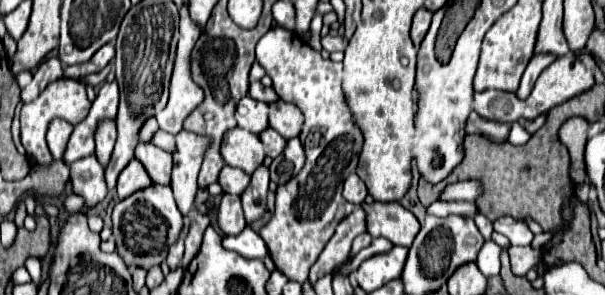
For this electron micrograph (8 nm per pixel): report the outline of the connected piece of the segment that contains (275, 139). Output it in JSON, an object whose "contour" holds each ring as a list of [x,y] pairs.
{"contour":[[[272,128],[264,130],[264,132],[260,134],[260,140],[266,144],[266,148],[268,148],[268,156],[270,156],[270,158],[276,158],[276,156],[280,156],[280,152],[284,152],[284,144],[286,144],[286,140],[284,140],[278,132],[274,132]]]}

